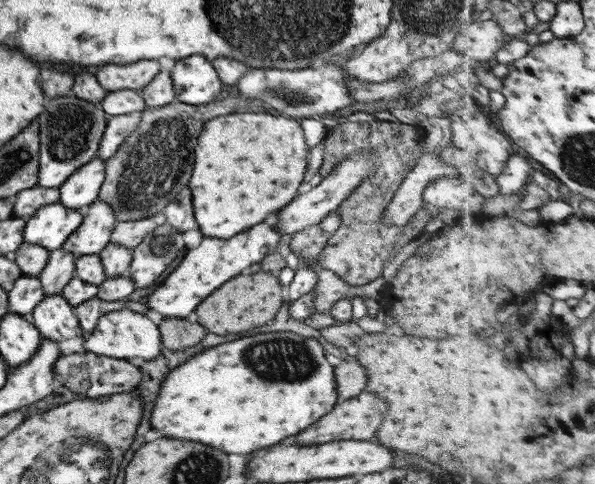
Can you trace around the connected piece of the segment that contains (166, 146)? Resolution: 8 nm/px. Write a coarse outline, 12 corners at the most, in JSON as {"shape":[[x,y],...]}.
{"shape":[[227,101],[141,111],[105,160],[115,221],[161,212],[185,187],[203,123]]}

